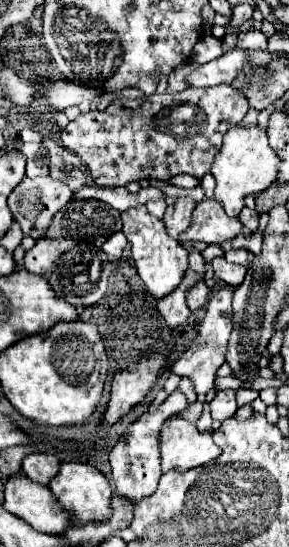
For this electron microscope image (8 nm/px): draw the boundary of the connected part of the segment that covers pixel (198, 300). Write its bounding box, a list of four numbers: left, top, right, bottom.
[187,280,209,312]

